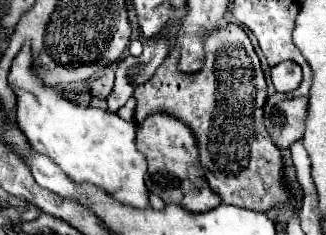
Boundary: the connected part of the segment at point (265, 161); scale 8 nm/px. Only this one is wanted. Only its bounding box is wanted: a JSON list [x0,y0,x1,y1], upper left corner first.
[134,24,290,212]

